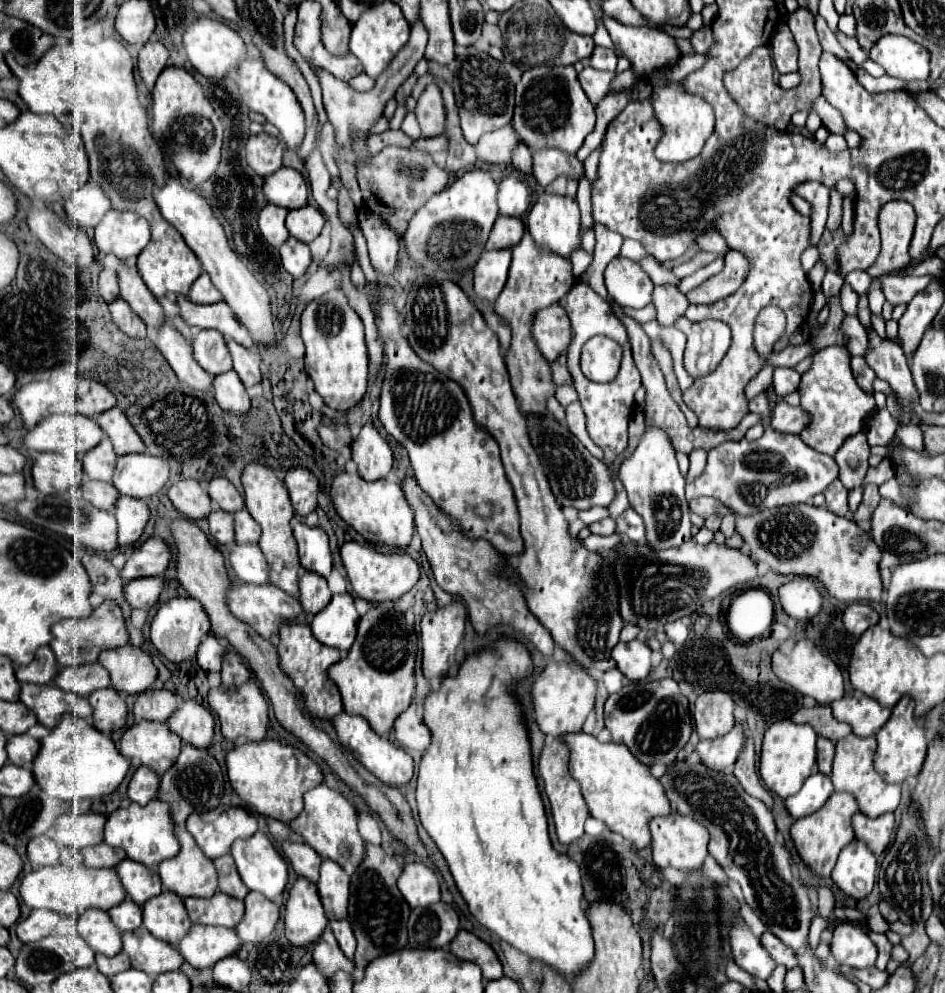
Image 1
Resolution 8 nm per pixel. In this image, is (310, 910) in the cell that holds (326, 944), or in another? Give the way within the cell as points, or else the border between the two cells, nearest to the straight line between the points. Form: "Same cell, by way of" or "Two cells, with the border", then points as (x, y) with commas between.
Two cells, with the border (313, 946), (319, 940), (319, 937), (321, 937), (321, 935), (324, 933), (324, 930), (326, 930), (327, 927), (329, 927)

